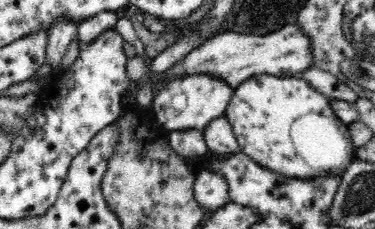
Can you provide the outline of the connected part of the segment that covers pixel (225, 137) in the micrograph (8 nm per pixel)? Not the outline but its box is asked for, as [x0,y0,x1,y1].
[202,114,241,154]

